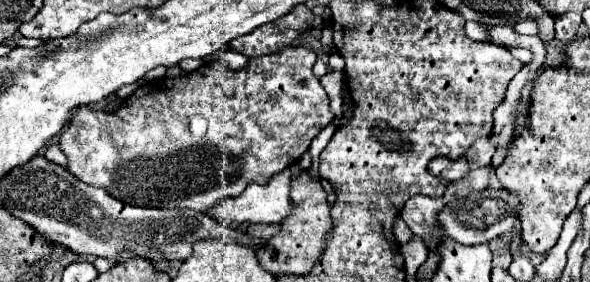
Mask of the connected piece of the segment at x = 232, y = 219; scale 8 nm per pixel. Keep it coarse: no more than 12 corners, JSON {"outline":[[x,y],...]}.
{"outline":[[300,164],[250,184],[208,216],[222,226],[276,224],[288,216],[288,186]]}

